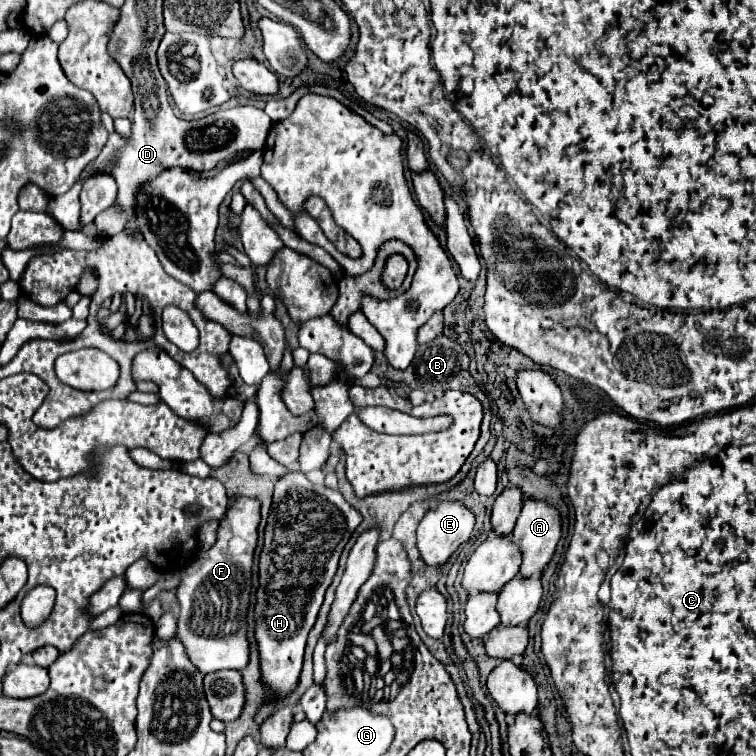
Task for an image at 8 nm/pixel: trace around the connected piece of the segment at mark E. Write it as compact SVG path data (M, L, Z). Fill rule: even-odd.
M440 502L434 510L428 510L418 526L418 550L428 566L442 566L452 552L464 544L474 528L474 514L462 502Z

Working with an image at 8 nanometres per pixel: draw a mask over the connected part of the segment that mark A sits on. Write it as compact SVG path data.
M538 498L524 500L524 508L522 508L518 522L514 526L514 532L512 532L512 540L522 548L520 576L540 576L542 574L542 570L548 566L548 562L556 550L560 532L562 532L562 516L554 504L550 504L546 500L538 500Z

